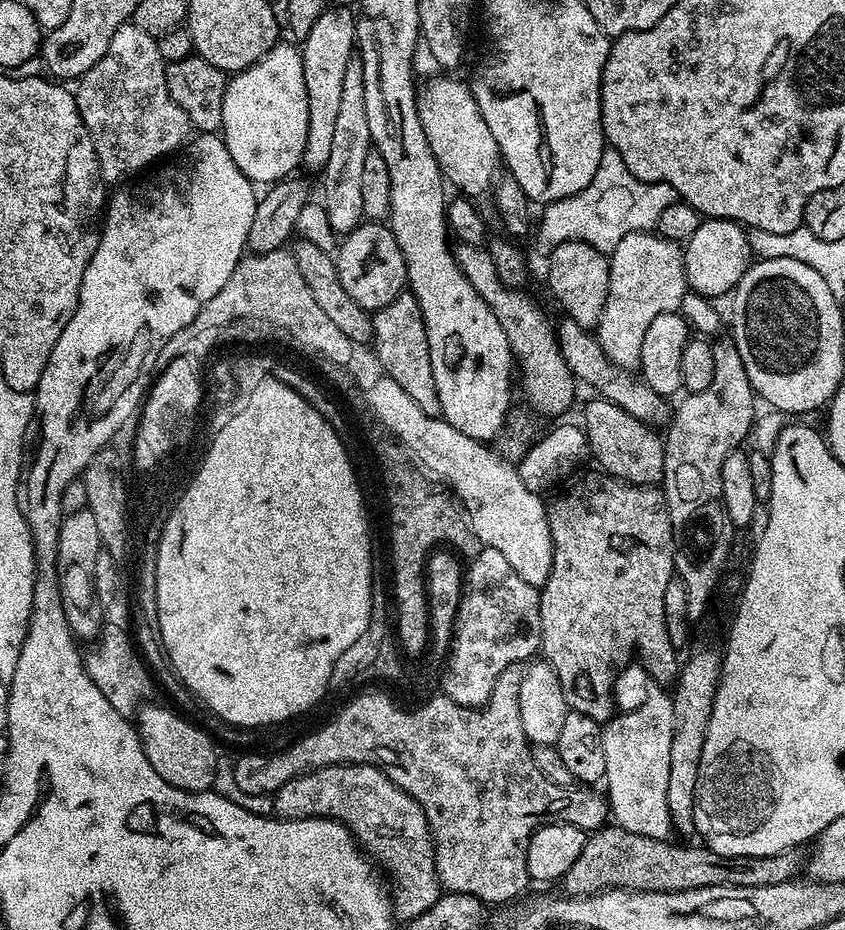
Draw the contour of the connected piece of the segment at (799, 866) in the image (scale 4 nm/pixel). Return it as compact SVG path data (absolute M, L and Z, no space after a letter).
M619 826L597 828L585 839L578 862L570 866L562 881L563 891L570 896L593 896L605 888L629 888L631 892L681 892L702 886L778 886L787 880L795 880L801 875L806 864L803 847L782 850L778 854L765 856L723 856L706 846L700 848L671 848L668 840L646 838Z

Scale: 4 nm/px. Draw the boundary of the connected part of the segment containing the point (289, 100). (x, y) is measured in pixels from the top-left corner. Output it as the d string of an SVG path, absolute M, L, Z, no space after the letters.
M277 42L254 66L235 73L226 86L226 98L222 102L222 135L230 150L230 158L238 162L238 170L246 174L253 185L271 186L289 179L297 167L301 167L306 150L306 134L310 114L306 98L306 78L302 70L301 49L295 43Z

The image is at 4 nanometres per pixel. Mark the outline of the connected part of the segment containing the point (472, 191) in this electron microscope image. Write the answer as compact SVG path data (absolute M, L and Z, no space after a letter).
M432 78L419 89L416 98L416 109L422 122L422 131L426 134L426 142L430 142L430 150L438 162L440 171L447 183L457 188L457 193L468 198L477 198L493 191L497 183L496 171L501 171L502 161L498 142L494 142L494 134L490 134L490 126L486 126L486 118L478 110L478 102L474 98L471 87L460 80L442 80L443 78Z

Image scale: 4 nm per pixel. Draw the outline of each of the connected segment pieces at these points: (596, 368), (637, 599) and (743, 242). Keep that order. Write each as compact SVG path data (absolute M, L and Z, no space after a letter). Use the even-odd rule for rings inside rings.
M567 318L561 321L560 328L558 324L555 329L556 341L560 343L560 353L562 358L566 358L566 366L570 366L577 381L584 383L585 380L596 391L593 393L614 402L614 406L622 406L626 414L634 414L634 418L638 418L646 425L664 426L669 423L670 404L665 397L654 394L654 390L650 390L650 386L646 386L643 379L637 378L629 369L619 368L614 362L610 362L610 358L606 358L602 346L589 329L578 326Z
M599 475L578 481L569 492L547 505L552 569L540 589L540 652L554 674L558 674L558 686L566 694L569 709L591 720L607 722L618 708L614 699L618 673L631 661L628 659L635 648L643 671L661 686L675 681L681 661L676 660L678 650L670 642L670 634L666 634L662 610L666 586L674 578L676 559L676 543L663 491L651 484L625 484L615 476Z
M701 219L698 230L683 245L684 276L691 291L700 296L727 297L735 289L736 283L744 277L754 257L744 225L735 220Z

